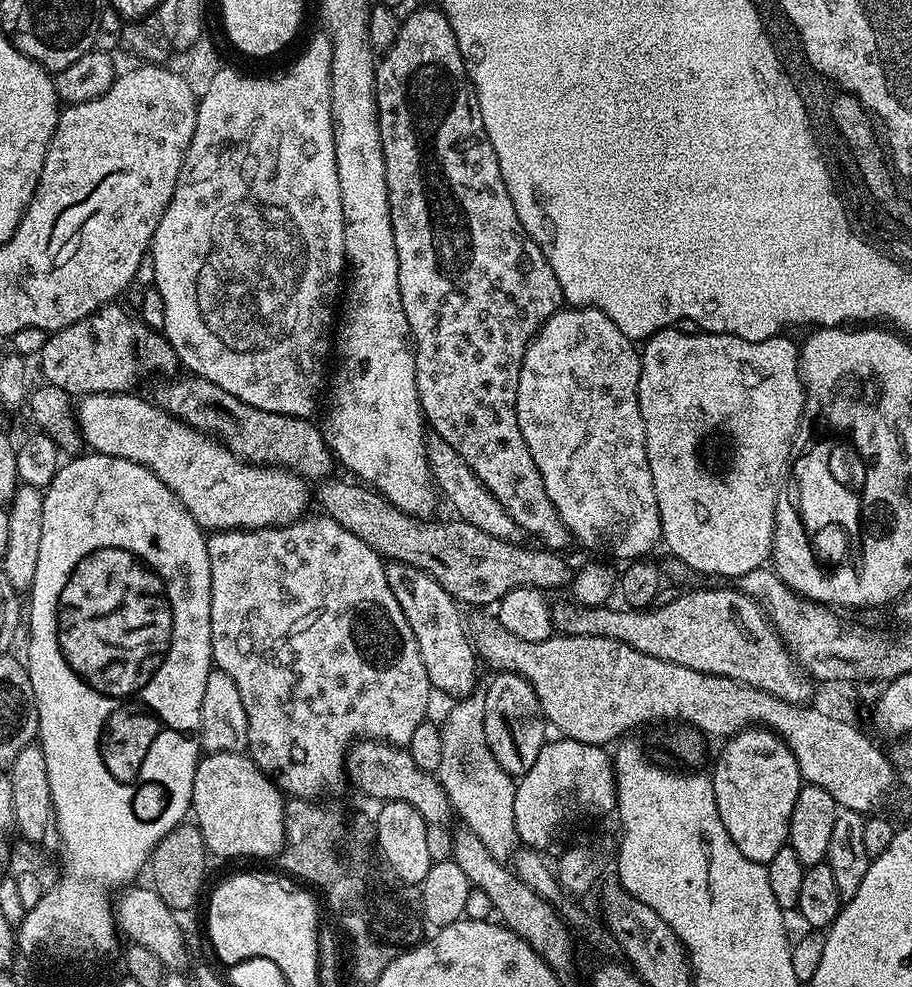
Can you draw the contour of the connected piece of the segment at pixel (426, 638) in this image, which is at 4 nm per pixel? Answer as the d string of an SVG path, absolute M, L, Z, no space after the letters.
M397 560L385 563L384 573L390 586L390 594L398 598L398 606L402 606L402 614L406 614L406 622L410 622L410 630L414 630L414 638L418 642L418 650L422 658L422 666L426 666L428 683L433 689L445 692L452 698L470 696L478 679L476 664L478 657L469 633L460 625L461 605L426 570L418 570L418 566L410 566Z

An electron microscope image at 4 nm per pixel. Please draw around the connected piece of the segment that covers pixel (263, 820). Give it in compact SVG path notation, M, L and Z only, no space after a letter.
M209 752L201 755L194 770L194 790L192 791L191 815L194 817L194 823L199 828L202 838L204 839L205 849L213 857L216 856L272 856L279 857L280 851L284 848L284 808L286 796L281 789L276 787L275 780L265 774L261 768L255 764L252 757L244 752Z

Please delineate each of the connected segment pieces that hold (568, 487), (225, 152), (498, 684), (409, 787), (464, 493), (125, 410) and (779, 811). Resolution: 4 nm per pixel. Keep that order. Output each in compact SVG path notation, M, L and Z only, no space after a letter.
M564 306L554 313L549 320L541 324L536 335L528 344L526 354L522 358L522 370L518 374L518 394L516 395L516 413L518 426L522 430L522 438L526 438L526 446L534 458L534 466L538 466L538 474L542 474L542 482L546 486L546 494L550 494L550 502L554 502L554 510L558 510L558 518L568 528L569 537L588 548L605 548L620 562L631 562L644 558L655 544L661 543L660 515L658 514L658 498L654 498L654 478L650 474L650 462L646 454L646 430L642 422L642 410L638 406L638 378L640 377L640 352L637 345L602 310L591 306Z
M327 34L316 36L308 49L292 64L285 76L243 76L230 66L218 70L210 86L206 86L196 106L194 138L186 150L174 194L158 222L150 245L150 264L156 275L154 287L166 302L166 318L162 334L176 351L177 361L184 364L193 376L201 376L214 386L222 386L226 394L234 394L258 410L270 410L287 416L311 417L316 408L315 396L320 387L325 387L324 363L329 363L334 348L334 317L338 312L336 295L341 295L340 275L346 272L344 254L344 215L342 198L338 186L338 166L334 154L334 130L332 129L332 103L330 102L330 62L332 61L332 40Z
M499 671L489 679L486 694L486 714L484 720L486 745L498 765L514 778L525 775L541 748L548 741L547 720L541 710L541 703L528 680L516 672Z
M358 740L348 750L346 776L376 802L406 802L422 814L428 824L448 824L454 811L446 790L433 773L418 768L407 747L385 744L383 740Z
M429 431L424 437L424 445L432 480L436 483L439 495L448 499L449 506L456 511L453 513L459 519L470 522L470 526L478 526L478 530L486 530L486 534L494 534L494 538L515 541L516 535L521 535L522 530L514 522L514 518L506 514L502 502L498 502L498 498L494 498L494 494L486 490L478 474L474 474L474 470L466 466L466 458L462 458L462 454L458 454L458 450L454 450L454 446L446 442L446 438Z
M93 392L85 395L84 400L75 405L74 415L80 425L80 434L85 445L89 444L92 452L101 452L107 456L126 458L146 466L186 506L194 522L212 532L234 532L253 528L275 528L281 524L292 524L309 511L310 488L305 477L297 476L287 468L273 468L262 464L248 464L239 460L233 452L219 440L205 432L191 428L169 412L163 412L151 399L126 392Z
M763 726L743 728L725 744L728 745L721 750L720 757L716 760L716 769L710 772L714 786L714 802L718 806L722 826L726 826L726 834L734 838L734 846L738 846L738 850L742 850L746 858L767 866L770 858L774 858L774 854L778 854L778 850L782 850L788 844L790 814L794 810L794 802L802 787L798 762L783 740Z

